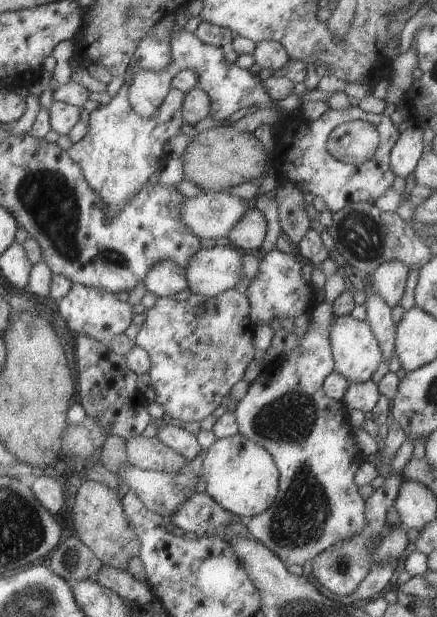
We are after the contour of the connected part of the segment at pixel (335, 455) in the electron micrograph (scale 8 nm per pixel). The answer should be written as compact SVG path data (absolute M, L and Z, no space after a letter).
M324 300L314 304L309 318L304 336L298 339L298 346L284 358L274 358L265 363L260 374L248 384L243 398L230 407L238 433L264 448L272 456L279 474L278 492L272 504L256 516L243 518L242 524L250 537L273 552L285 567L292 564L302 566L328 546L350 540L364 528L364 502L352 478L366 456L353 440L353 426L348 423L347 408L343 408L341 400L328 398L322 386L324 378L334 368L328 340L328 330L335 318L332 305Z

